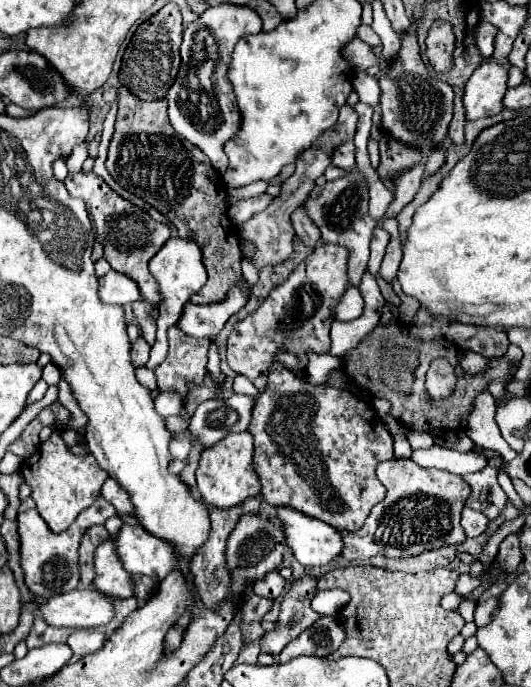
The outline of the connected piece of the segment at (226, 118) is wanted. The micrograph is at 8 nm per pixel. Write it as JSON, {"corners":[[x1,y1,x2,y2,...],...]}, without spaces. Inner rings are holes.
{"corners":[[219,4,215,8,209,8,207,12,203,12,203,16,199,16,195,22,191,22,185,30,183,30,183,44,181,44,181,68,179,68,179,76,175,78,173,86,169,88,165,100,169,104,169,120,171,126,185,136,187,140,191,140,191,144,195,144,197,148,201,148,207,158,211,160,213,168,219,170,221,174,227,170,227,156,223,152,223,144,235,136,235,132,239,130,239,108,235,102,235,94,231,88,231,82,227,80,227,68,231,62,231,52,237,44,237,40,241,36,247,34,257,34,261,30,261,20,259,14,247,6,237,6,237,4],[201,64,211,64,211,72,207,72,205,76,209,76,209,82,201,82,199,80,199,66]]}

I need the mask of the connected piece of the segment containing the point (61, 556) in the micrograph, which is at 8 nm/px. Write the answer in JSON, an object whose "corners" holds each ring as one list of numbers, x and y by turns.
{"corners":[[97,498,95,504,77,516,75,524,67,532,51,532,41,520,37,510,27,510,19,514,19,536,21,536,21,566,25,572,25,580,29,590,39,598,39,600,49,600,51,596,65,594,77,588,79,584,79,544,89,526,95,524,105,524,107,518,115,516,115,508,107,504,107,500]]}

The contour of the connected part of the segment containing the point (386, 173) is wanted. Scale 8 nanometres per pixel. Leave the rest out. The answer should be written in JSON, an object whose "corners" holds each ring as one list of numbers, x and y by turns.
{"corners":[[385,136,381,142,379,142,379,150,381,150,381,166,379,166,379,178,381,182,385,184,385,188,395,194,395,184,393,180,407,172,409,168,413,168,415,164,421,162,421,154,417,150,407,150,403,148,399,142,395,142,393,138]]}

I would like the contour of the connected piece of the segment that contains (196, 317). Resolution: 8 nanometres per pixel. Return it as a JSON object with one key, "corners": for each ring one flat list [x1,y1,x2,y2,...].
{"corners":[[235,284,235,288,231,288,231,296,227,296,227,300,221,300,219,304,201,306,187,302,177,326,185,334,195,338,215,338,229,320,229,316,233,316,245,306,247,298,249,296,243,296,243,288]]}

